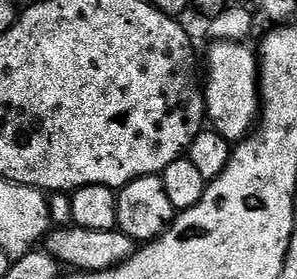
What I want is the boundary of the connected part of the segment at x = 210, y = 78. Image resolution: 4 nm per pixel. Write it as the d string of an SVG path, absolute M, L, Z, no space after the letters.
M214 42L211 47L206 54L206 82L204 78L206 117L215 132L237 144L255 129L260 114L256 54L240 42Z

